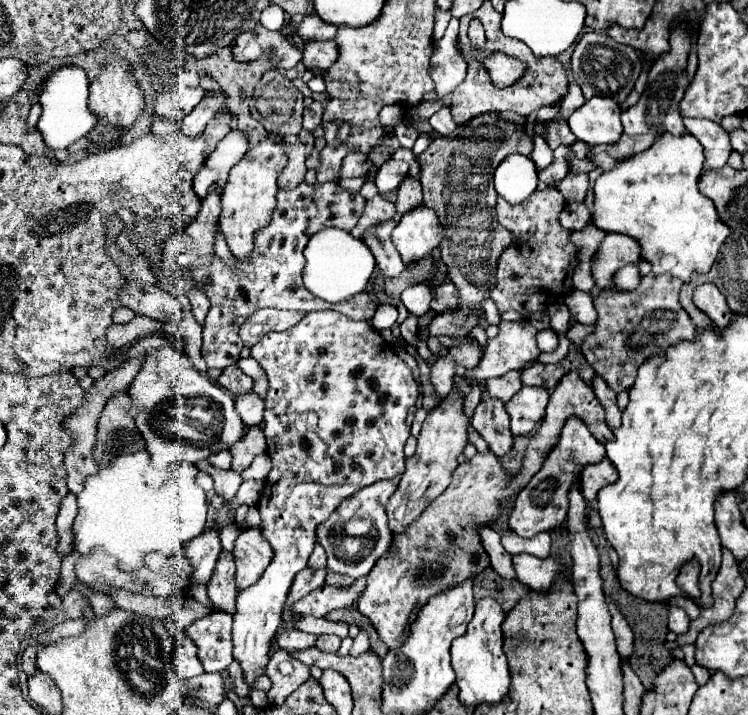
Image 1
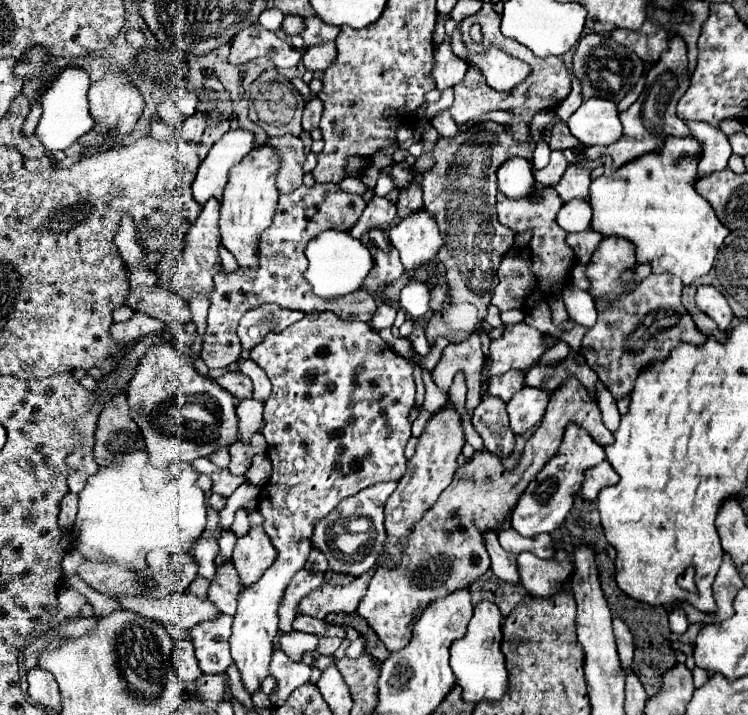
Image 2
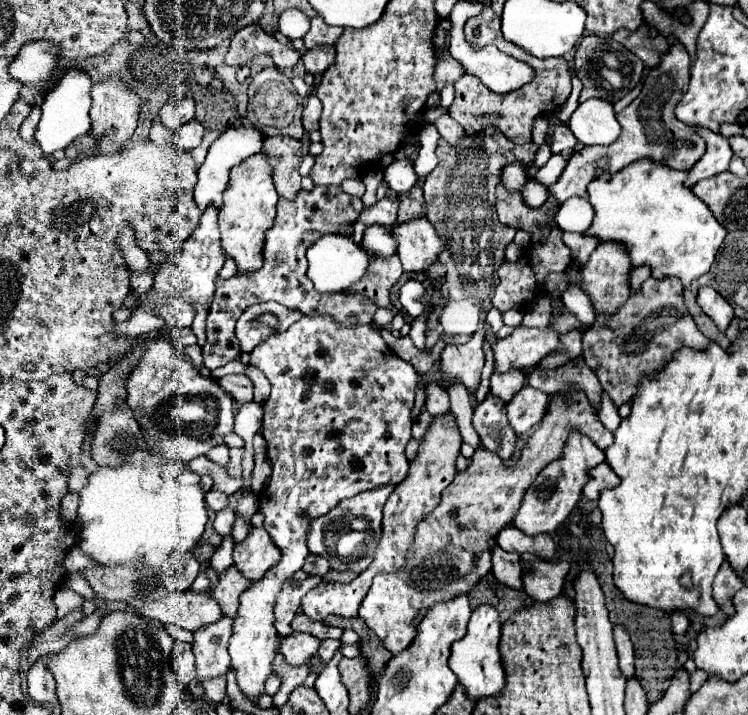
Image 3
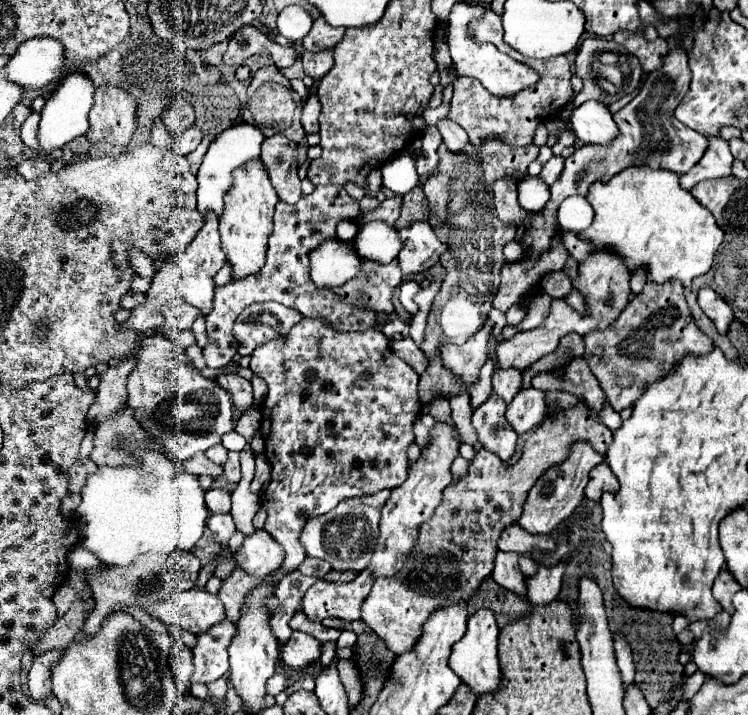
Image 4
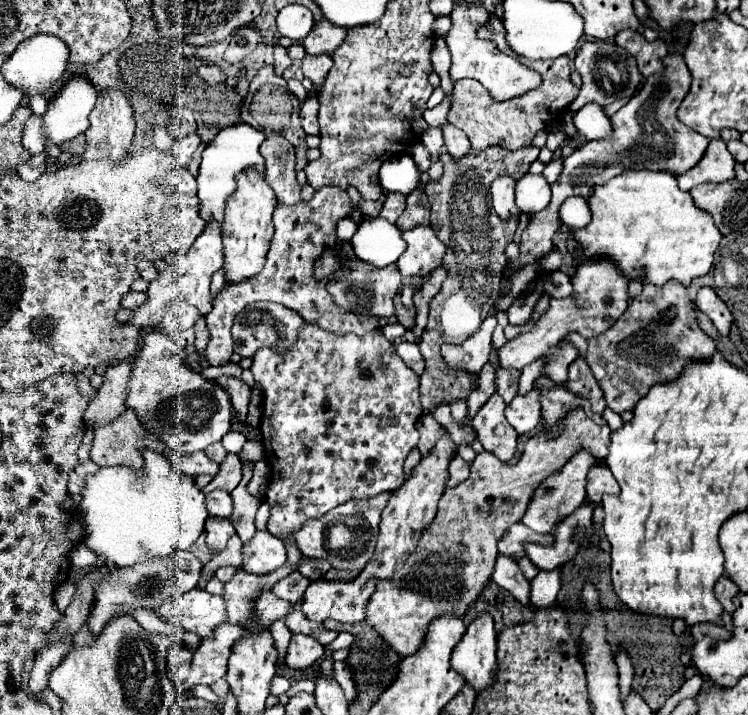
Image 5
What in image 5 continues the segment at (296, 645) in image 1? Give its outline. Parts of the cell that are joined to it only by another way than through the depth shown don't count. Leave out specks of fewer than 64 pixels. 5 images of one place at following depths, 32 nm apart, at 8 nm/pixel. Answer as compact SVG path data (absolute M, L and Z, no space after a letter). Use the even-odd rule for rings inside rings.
M294 634L288 646L288 656L286 656L286 664L294 670L306 670L310 668L320 656L324 654L324 646L314 640L312 636L304 636L304 634Z

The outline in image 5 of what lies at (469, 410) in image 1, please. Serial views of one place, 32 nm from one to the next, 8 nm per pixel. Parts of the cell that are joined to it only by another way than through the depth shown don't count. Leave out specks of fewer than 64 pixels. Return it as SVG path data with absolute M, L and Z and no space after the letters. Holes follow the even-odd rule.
M494 304L486 320L464 344L444 344L442 346L444 360L456 368L464 368L472 374L478 374L480 368L490 360L490 350L492 350L490 342L496 326L496 312L500 312L500 308L496 308Z

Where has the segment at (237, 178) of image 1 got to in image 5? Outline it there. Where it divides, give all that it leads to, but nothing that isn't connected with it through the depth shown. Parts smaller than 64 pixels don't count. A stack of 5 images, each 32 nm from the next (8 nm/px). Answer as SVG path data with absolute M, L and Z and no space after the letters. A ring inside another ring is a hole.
M248 170L238 176L236 192L226 200L226 212L222 222L222 240L224 240L224 276L226 284L240 282L256 276L266 262L270 240L274 234L272 212L276 208L276 196L266 184L264 176Z

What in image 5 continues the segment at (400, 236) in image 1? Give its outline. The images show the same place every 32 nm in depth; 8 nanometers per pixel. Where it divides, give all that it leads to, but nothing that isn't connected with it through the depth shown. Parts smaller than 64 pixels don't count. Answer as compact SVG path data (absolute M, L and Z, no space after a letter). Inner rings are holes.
M416 226L410 232L402 232L402 238L408 246L396 262L402 276L428 276L442 264L446 246L430 226Z

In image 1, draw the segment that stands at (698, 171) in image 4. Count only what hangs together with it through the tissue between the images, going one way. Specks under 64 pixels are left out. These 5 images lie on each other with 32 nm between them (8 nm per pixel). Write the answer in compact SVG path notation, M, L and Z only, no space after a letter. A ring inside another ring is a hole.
M684 118L684 126L704 146L702 172L724 168L732 148L730 148L730 136L722 130L722 126L704 118Z

